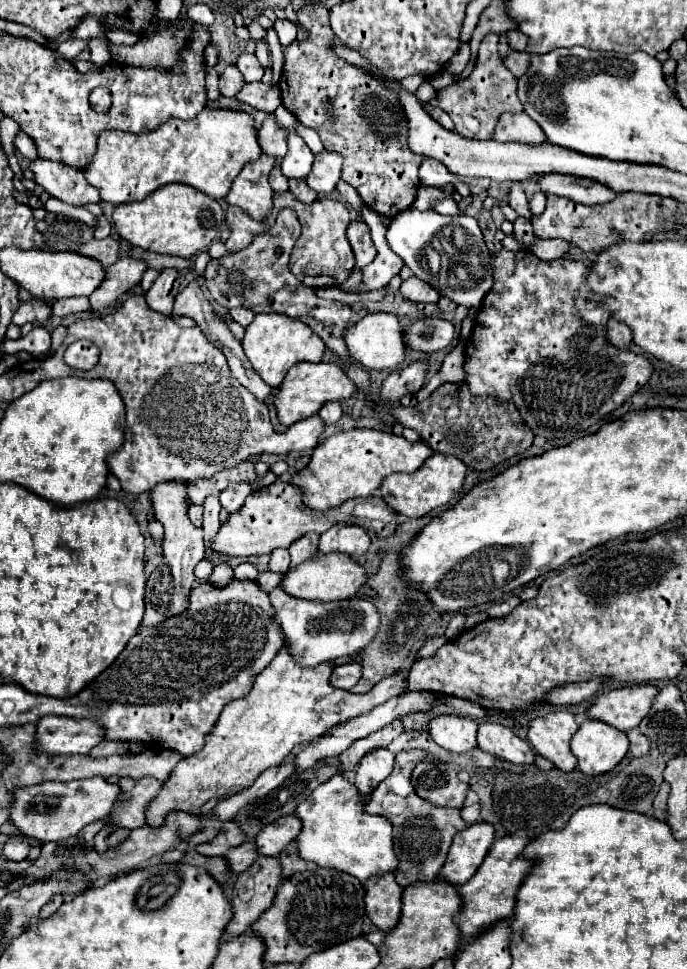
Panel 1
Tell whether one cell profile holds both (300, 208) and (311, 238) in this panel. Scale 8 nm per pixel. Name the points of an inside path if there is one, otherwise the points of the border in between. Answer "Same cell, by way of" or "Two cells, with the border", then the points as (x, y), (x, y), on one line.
Same cell, by way of (312, 222)

